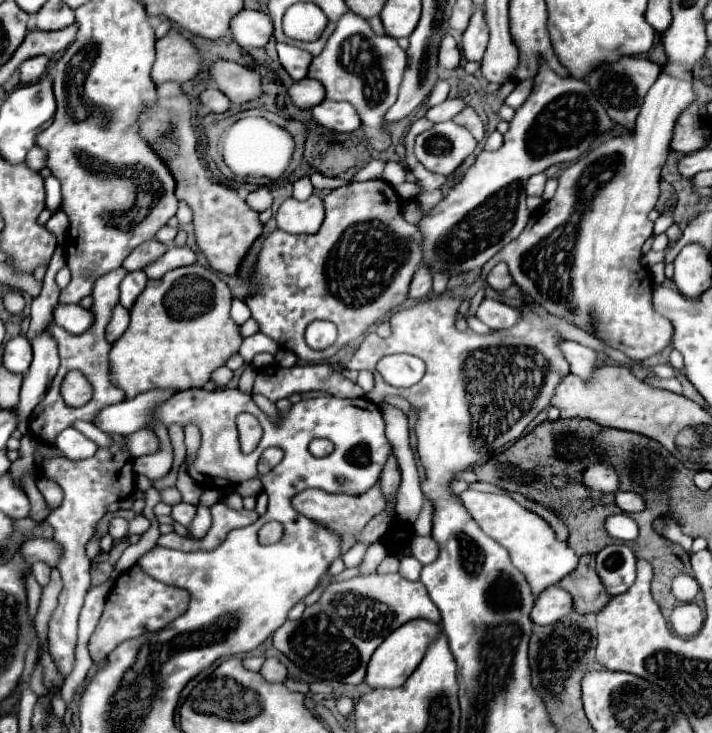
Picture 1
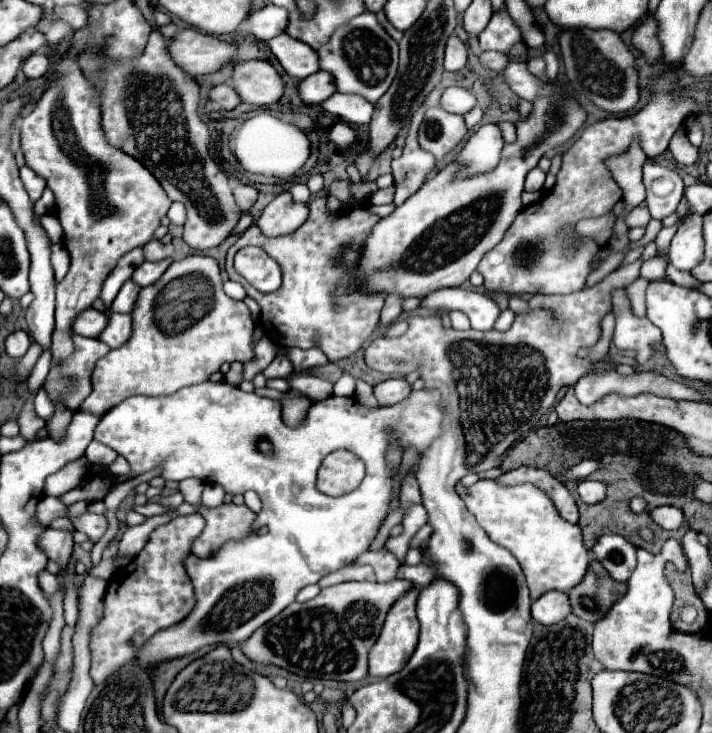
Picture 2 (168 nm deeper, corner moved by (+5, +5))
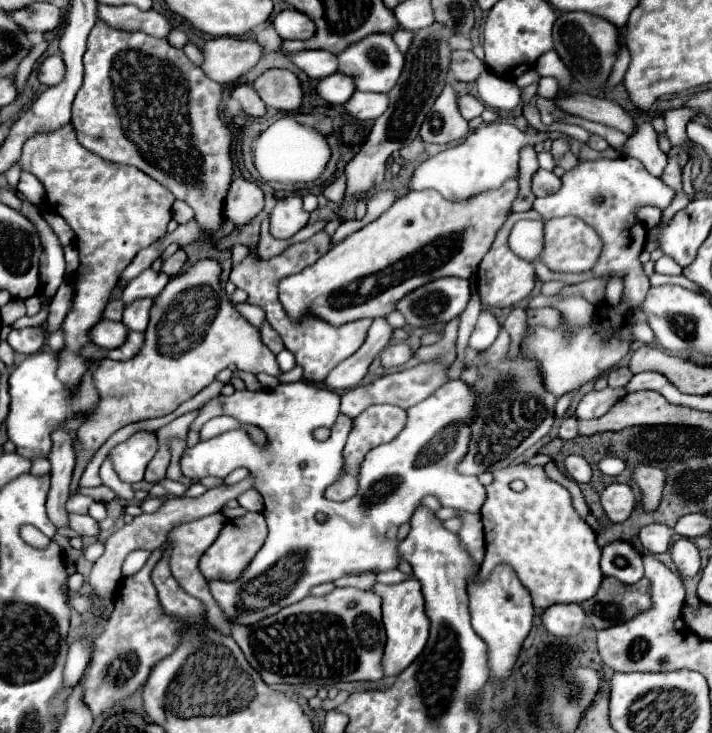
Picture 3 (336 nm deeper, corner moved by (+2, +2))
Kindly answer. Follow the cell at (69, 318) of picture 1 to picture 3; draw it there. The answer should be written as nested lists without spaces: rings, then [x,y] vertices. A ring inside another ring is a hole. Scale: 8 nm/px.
[[[102,318],[90,330],[90,338],[92,338],[92,342],[96,346],[100,346],[104,350],[110,350],[110,348],[118,348],[124,342],[126,332],[128,332],[128,328],[124,324],[108,320],[108,318]]]

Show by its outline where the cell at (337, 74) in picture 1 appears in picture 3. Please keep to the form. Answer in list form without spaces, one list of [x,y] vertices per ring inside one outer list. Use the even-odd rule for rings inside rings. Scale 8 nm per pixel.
[[[388,34],[366,36],[364,40],[358,40],[356,44],[348,46],[336,58],[338,58],[338,72],[352,76],[356,90],[362,90],[362,92],[380,92],[380,94],[390,92],[390,88],[396,84],[404,66],[404,54],[398,50],[392,36]]]

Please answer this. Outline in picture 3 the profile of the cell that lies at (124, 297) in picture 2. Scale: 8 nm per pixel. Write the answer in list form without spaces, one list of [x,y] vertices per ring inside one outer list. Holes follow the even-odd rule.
[[[150,298],[134,300],[132,304],[126,304],[126,306],[124,306],[124,312],[122,312],[122,322],[124,322],[130,330],[144,332],[146,326],[148,326],[150,306],[152,306],[152,300],[150,300]]]

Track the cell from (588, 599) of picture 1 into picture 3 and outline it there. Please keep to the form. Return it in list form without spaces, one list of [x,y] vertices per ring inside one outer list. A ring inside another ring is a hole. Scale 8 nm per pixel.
[[[604,578],[596,596],[582,602],[582,608],[596,630],[626,622],[650,608],[650,582],[642,578],[638,584],[628,586],[616,578]]]

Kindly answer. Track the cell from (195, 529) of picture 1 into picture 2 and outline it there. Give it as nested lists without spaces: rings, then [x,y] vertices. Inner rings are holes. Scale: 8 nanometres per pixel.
[[[199,513],[175,517],[167,525],[157,527],[145,549],[133,557],[125,569],[119,569],[109,579],[105,613],[91,637],[91,677],[95,685],[105,685],[115,671],[135,661],[137,651],[145,641],[149,641],[157,631],[177,625],[193,611],[195,591],[183,561],[191,555],[191,545],[201,535],[203,527],[205,519]]]

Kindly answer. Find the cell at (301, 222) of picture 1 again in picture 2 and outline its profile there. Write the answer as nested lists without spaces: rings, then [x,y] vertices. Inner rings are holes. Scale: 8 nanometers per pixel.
[[[285,191],[281,195],[277,195],[261,213],[261,217],[257,219],[257,225],[261,227],[263,235],[267,237],[281,237],[281,235],[289,235],[295,229],[299,229],[303,225],[303,221],[307,219],[309,209],[305,203],[297,203],[293,201],[291,193]]]

